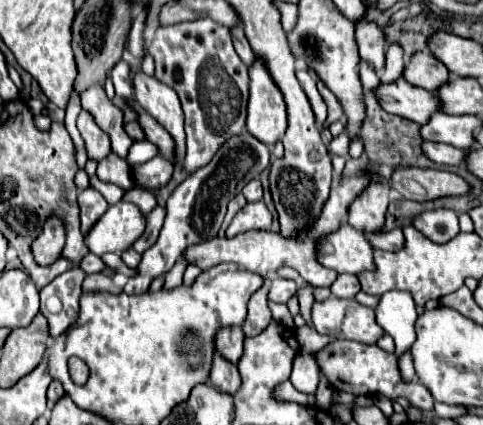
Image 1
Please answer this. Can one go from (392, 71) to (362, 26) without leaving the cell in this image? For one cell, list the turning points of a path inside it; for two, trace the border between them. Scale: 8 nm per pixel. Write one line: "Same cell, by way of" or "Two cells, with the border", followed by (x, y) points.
Two cells, with the border (379, 74), (382, 72), (382, 69), (385, 65), (385, 52), (388, 43)

